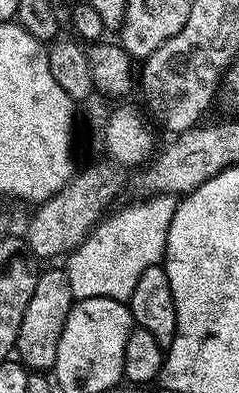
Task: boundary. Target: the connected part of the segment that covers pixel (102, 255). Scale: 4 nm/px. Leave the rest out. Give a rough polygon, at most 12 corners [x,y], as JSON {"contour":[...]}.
{"contour":[[179,198],[104,217],[66,255],[76,300],[129,300],[164,261]]}

